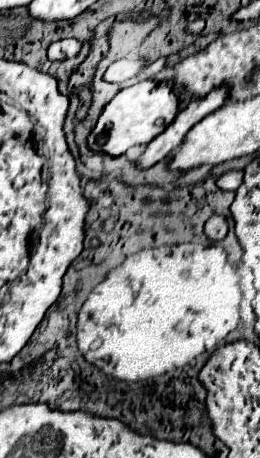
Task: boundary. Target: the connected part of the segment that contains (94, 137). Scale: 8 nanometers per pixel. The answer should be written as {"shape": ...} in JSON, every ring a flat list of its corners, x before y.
{"shape":[[137,81,131,87,121,89,111,103,105,105,95,129,89,135,89,147,93,151,103,151,109,155,123,155,129,147,139,143,149,143,159,133,165,131,165,127,177,117,181,111,181,97,171,89,165,81]]}

